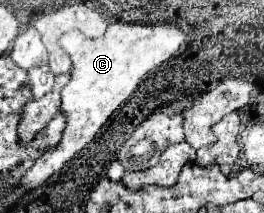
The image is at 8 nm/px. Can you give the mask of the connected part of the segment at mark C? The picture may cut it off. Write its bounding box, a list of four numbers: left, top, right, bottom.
[20,22,188,190]

